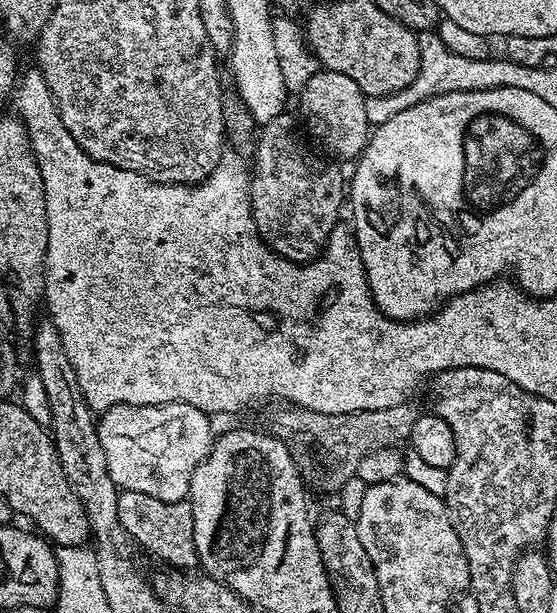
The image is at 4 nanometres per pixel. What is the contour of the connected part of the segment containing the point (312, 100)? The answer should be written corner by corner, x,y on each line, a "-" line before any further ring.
318,70
299,93
298,100
306,112
307,131
320,140
321,149
329,157
342,162
359,157
368,144
372,125
367,118
367,97
349,77
337,71

